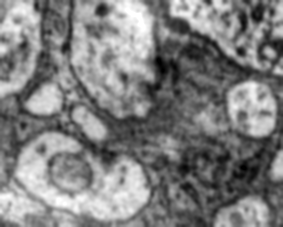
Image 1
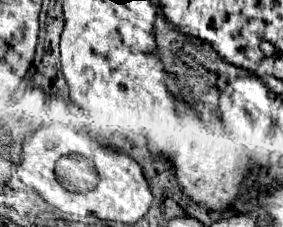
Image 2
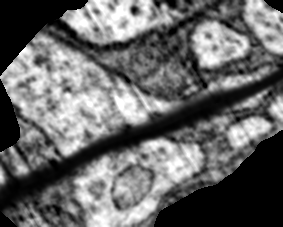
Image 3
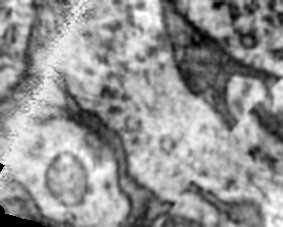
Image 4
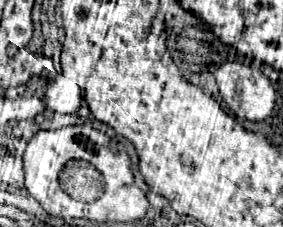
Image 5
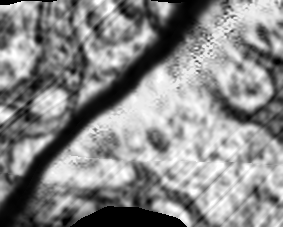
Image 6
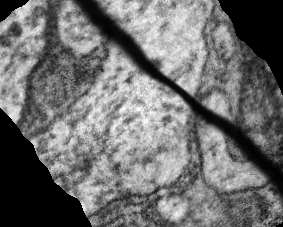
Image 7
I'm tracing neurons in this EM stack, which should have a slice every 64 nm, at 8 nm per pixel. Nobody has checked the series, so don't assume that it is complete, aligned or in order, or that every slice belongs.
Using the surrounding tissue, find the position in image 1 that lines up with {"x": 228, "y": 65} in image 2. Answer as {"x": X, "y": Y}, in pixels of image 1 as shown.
{"x": 233, "y": 65}

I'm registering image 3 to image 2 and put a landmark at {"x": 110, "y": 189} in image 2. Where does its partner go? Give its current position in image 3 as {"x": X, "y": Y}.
{"x": 162, "y": 169}

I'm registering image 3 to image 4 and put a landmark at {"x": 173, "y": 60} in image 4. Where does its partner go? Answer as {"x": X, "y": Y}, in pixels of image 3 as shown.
{"x": 130, "y": 81}

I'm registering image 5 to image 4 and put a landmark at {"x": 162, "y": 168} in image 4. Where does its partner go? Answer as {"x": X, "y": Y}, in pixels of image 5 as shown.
{"x": 180, "y": 177}

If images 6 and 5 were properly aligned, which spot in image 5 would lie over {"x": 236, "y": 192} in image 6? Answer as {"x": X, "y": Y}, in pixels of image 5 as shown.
{"x": 240, "y": 214}

